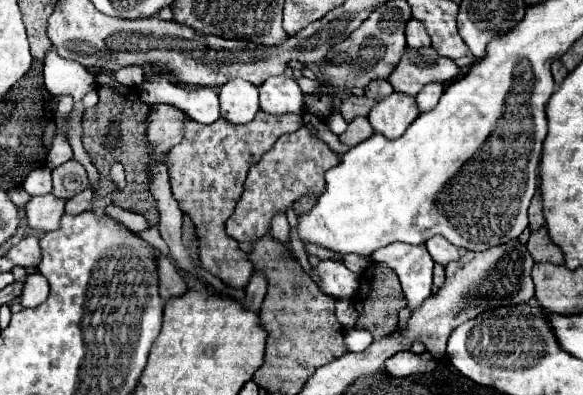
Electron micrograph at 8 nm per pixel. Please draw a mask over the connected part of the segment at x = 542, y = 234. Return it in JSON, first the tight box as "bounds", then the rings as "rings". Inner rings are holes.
{"bounds":[528,226,564,264],"rings":[[[542,226],[540,230],[534,230],[530,240],[528,240],[528,250],[532,254],[532,258],[536,262],[552,262],[552,264],[564,264],[564,254],[560,250],[560,246],[556,246],[550,236],[546,226]]]}

